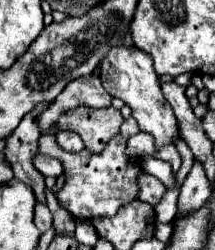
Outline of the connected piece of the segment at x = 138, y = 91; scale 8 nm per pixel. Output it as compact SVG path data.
M124 45L112 47L106 53L106 57L100 59L100 79L104 89L112 97L122 99L132 109L132 117L138 121L140 129L152 133L156 147L170 145L174 137L178 137L174 111L170 109L170 103L162 97L160 81L152 69L152 59L148 53L140 51L138 47L124 47Z

